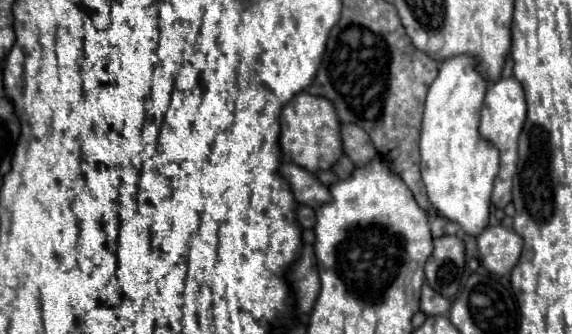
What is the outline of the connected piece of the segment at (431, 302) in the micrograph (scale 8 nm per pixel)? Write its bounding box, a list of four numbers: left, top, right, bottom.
[420,283,450,317]

